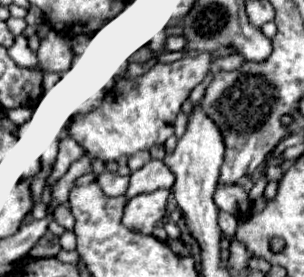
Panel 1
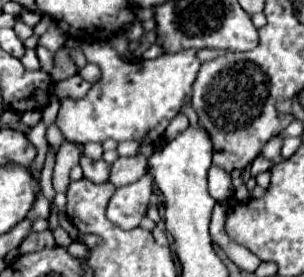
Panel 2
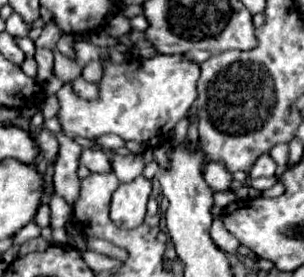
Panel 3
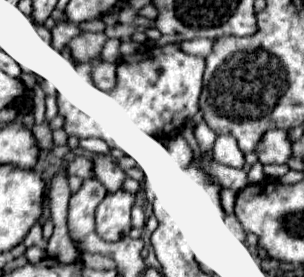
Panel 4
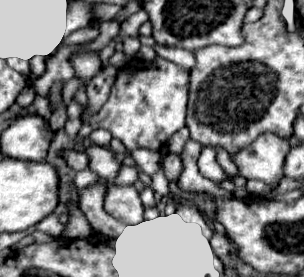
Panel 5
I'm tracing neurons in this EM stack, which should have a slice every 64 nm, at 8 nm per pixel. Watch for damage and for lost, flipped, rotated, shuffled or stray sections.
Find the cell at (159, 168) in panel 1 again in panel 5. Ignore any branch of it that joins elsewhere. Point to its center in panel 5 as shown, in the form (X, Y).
(102, 160)

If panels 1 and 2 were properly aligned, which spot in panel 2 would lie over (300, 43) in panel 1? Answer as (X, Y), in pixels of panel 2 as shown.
(291, 37)

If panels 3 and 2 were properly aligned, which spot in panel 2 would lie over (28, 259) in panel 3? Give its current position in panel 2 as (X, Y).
(31, 256)

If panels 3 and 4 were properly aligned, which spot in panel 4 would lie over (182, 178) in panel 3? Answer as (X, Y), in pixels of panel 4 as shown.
(196, 163)

